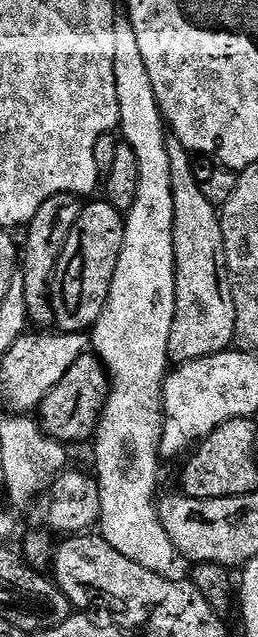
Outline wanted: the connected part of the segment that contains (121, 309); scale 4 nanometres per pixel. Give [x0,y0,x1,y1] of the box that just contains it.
[89,16,177,574]

